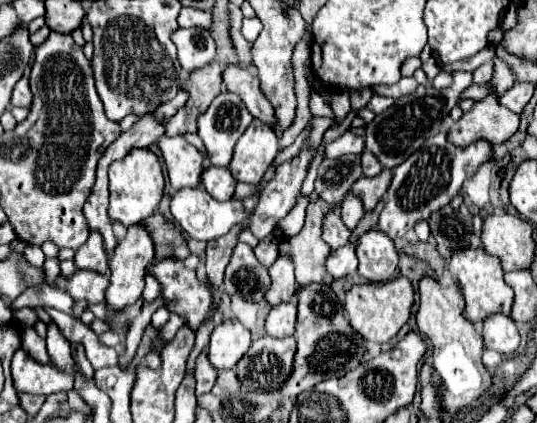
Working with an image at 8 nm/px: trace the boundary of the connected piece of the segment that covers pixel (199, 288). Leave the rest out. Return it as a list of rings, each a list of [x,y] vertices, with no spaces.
[[[166,259],[150,267],[148,273],[160,281],[162,295],[170,301],[168,309],[186,317],[192,329],[208,317],[212,297],[206,279],[198,281],[196,271],[186,269],[182,261]]]

